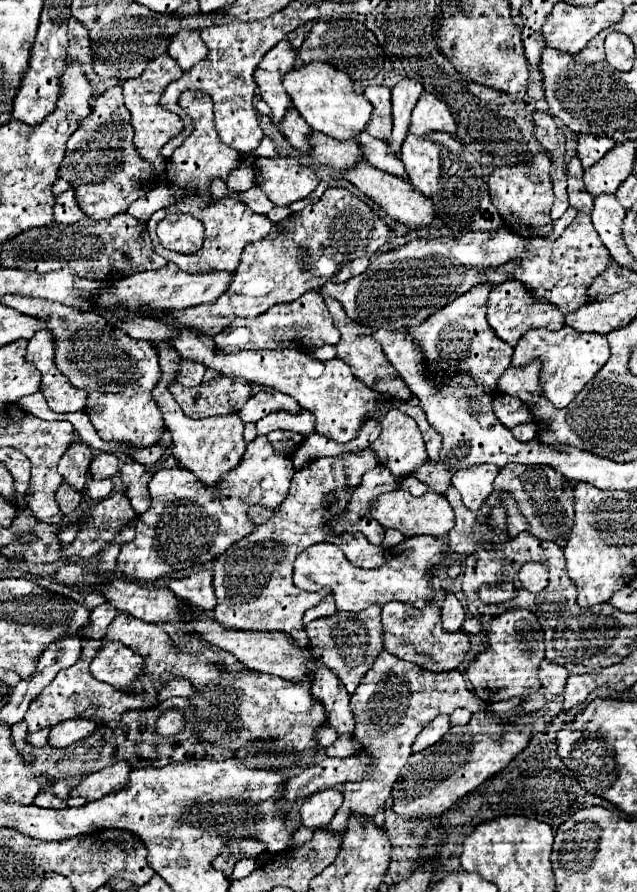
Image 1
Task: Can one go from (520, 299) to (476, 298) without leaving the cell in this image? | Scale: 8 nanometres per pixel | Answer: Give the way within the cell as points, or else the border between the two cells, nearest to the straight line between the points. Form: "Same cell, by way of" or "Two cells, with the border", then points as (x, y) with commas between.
Two cells, with the border (495, 285), (495, 288), (488, 296), (485, 307), (486, 318), (496, 336), (501, 341), (507, 342), (510, 346), (514, 347)

